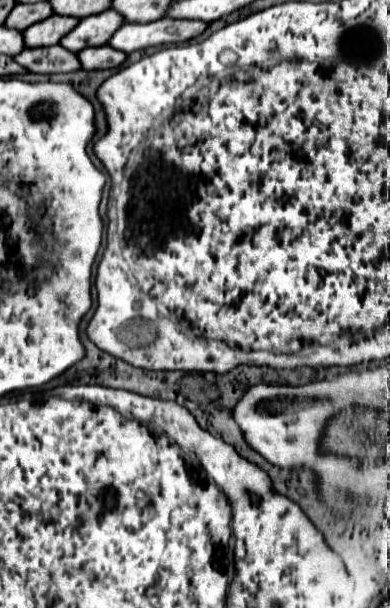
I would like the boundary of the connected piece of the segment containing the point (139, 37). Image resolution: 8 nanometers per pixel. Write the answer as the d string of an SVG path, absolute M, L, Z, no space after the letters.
M169 17L143 23L143 25L123 23L109 39L109 45L123 53L131 53L153 45L189 41L199 33L203 33L205 27L207 23L203 21L185 21L185 19L169 19Z

